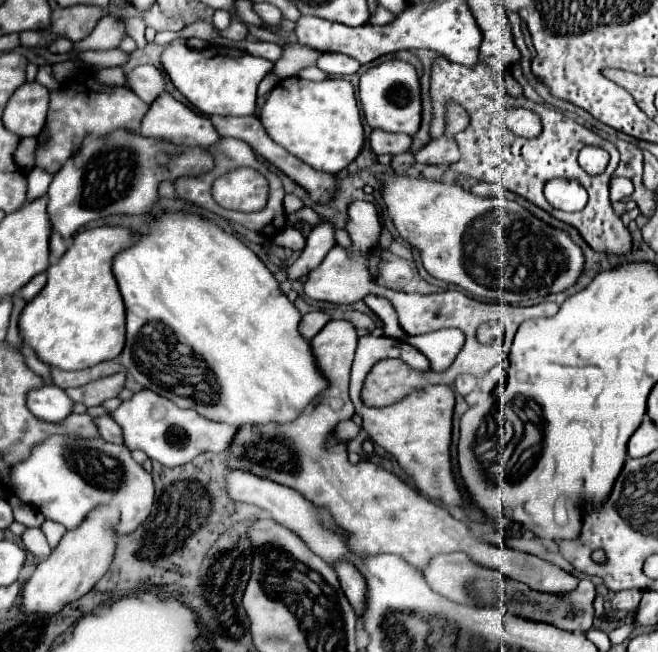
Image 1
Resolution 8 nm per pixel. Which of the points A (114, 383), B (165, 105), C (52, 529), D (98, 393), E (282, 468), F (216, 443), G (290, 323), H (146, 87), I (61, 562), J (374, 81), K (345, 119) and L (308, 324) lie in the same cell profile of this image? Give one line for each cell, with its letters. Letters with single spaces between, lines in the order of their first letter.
A D
B
C
E
F
G
H
I
J
K
L

